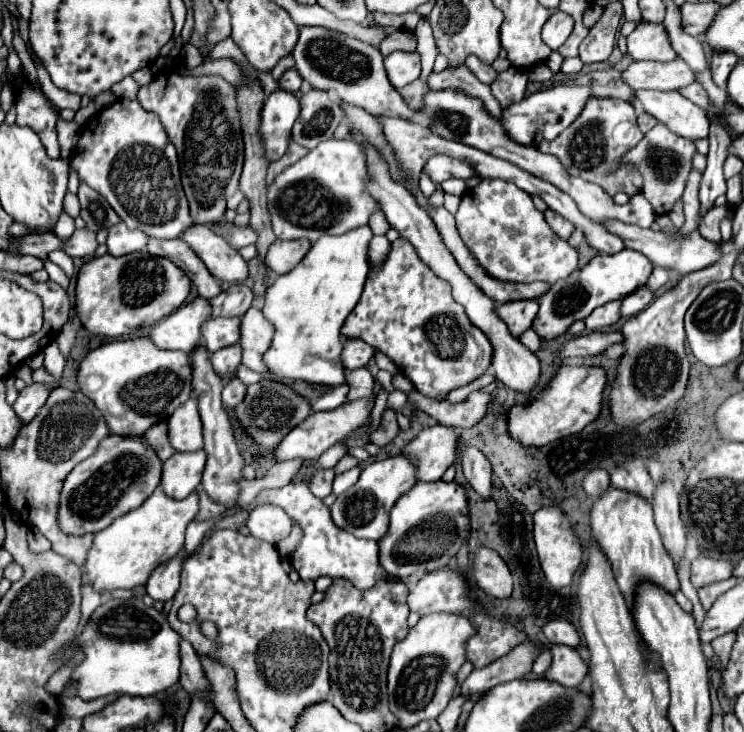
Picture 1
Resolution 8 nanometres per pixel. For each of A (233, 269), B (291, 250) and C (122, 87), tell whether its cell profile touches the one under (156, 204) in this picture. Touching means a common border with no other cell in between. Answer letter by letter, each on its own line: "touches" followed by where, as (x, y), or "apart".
A: touches (186, 229)
B: apart
C: touches (127, 98)

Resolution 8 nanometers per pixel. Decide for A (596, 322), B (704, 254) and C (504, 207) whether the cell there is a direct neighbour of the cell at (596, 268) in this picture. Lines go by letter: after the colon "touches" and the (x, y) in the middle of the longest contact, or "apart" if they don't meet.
A: touches (602, 305)
B: touches (642, 255)
C: touches (563, 278)

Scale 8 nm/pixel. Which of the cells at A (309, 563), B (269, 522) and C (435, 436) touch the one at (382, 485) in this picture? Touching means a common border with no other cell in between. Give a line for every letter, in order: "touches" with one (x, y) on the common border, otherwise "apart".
A: touches (348, 531)
B: apart
C: touches (412, 465)

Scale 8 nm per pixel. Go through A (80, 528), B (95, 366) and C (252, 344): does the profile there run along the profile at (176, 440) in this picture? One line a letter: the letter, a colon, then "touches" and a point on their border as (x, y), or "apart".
A: apart
B: touches (178, 407)
C: apart

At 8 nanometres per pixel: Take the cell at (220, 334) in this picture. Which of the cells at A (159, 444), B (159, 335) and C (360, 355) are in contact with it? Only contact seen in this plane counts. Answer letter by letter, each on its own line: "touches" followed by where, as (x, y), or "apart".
A: apart
B: touches (200, 329)
C: apart

